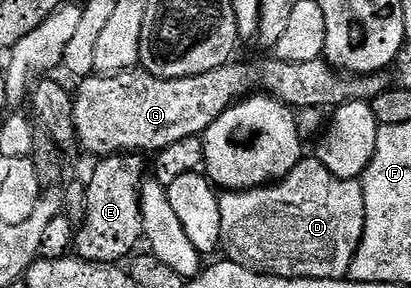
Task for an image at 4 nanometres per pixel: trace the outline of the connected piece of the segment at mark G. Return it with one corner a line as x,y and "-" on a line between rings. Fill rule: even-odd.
285,58
269,59
270,60
262,60
259,64
238,64
239,62
231,62
224,66
220,66
216,70
208,70
208,74
196,74
192,78
168,78
167,80
161,80
160,78
156,78
152,74
148,74
141,70
115,72
113,74
91,74
79,83
82,85
79,86
78,92
76,90
76,95
73,97
75,130
78,132
78,143
81,151
91,152
91,154
94,155
94,158
112,156
115,154
147,154
146,152
150,152
149,154
157,154
161,152
163,148
172,146
181,140
187,140
193,136
201,137
208,130
208,126
212,126
212,122
216,122
216,118
220,118
220,114
224,114
224,110
228,110
233,106
233,104
237,104
240,100
247,99
247,97
251,94
257,93
259,90
273,96
275,100
280,101
281,104
285,104
287,108
293,108
295,110
316,108
322,110
325,109
325,104
330,104
329,106
337,106
346,103
347,100
364,100
369,102
373,100
375,96
379,96
380,93
386,92
392,87
392,80
389,75
375,74
372,76
355,76
351,78
349,75
335,70
331,65
326,63
325,59
322,58
316,60
288,60

